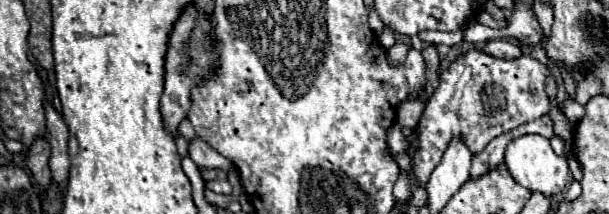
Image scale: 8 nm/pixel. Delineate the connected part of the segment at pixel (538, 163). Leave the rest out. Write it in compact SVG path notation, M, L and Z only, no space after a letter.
M522 135L518 139L512 139L506 147L506 161L504 161L508 173L514 177L516 183L520 183L522 187L526 187L532 193L542 193L546 197L550 195L558 195L564 187L566 187L566 179L568 179L568 161L558 157L552 147L550 141L542 135Z

